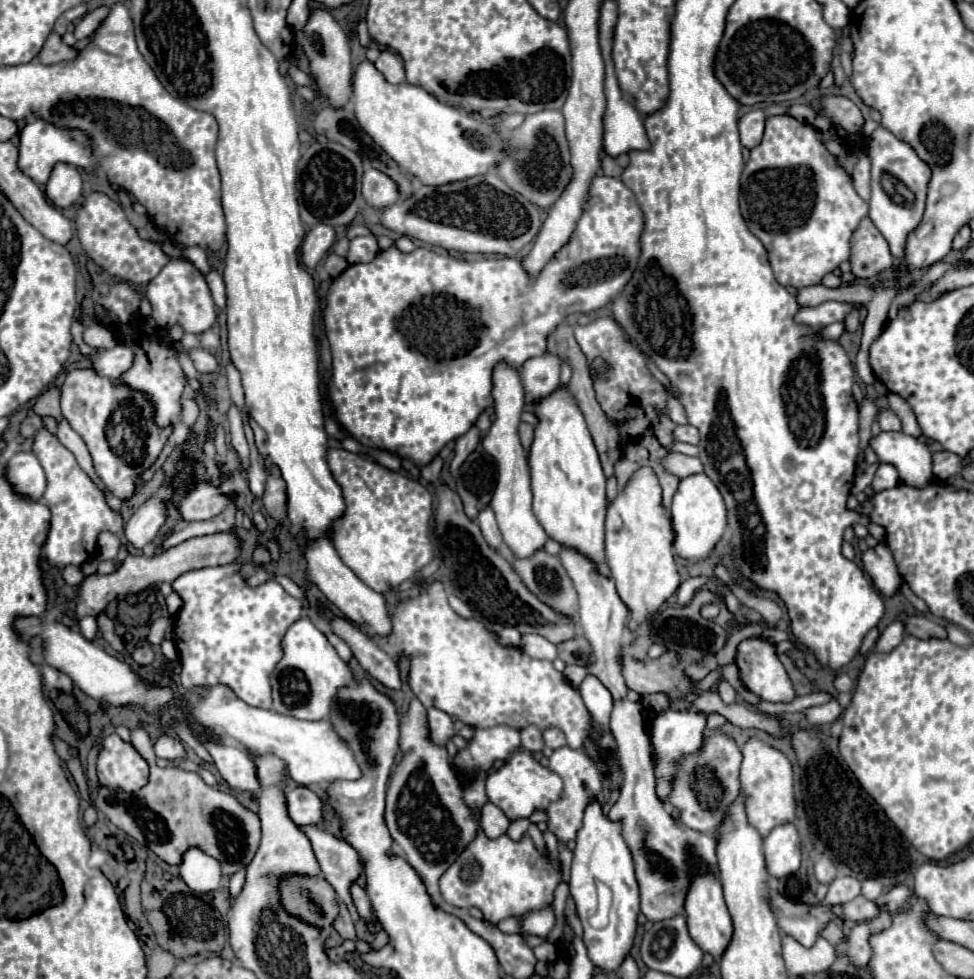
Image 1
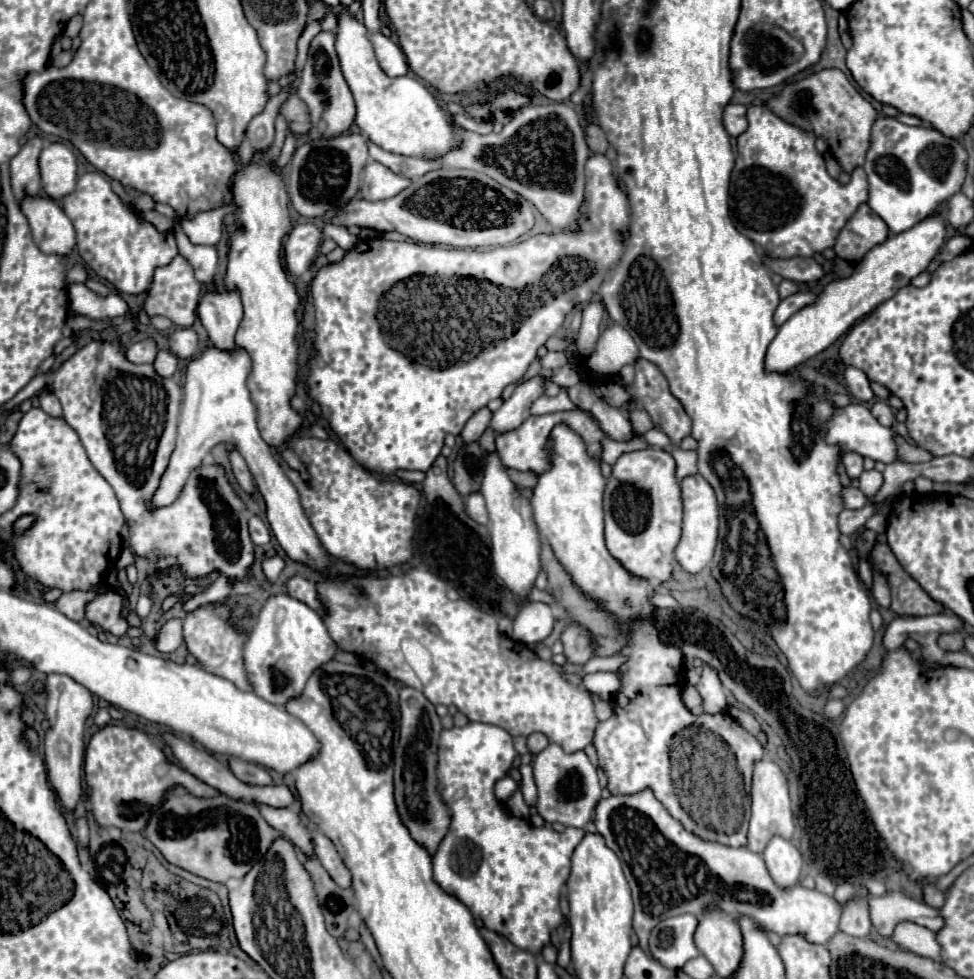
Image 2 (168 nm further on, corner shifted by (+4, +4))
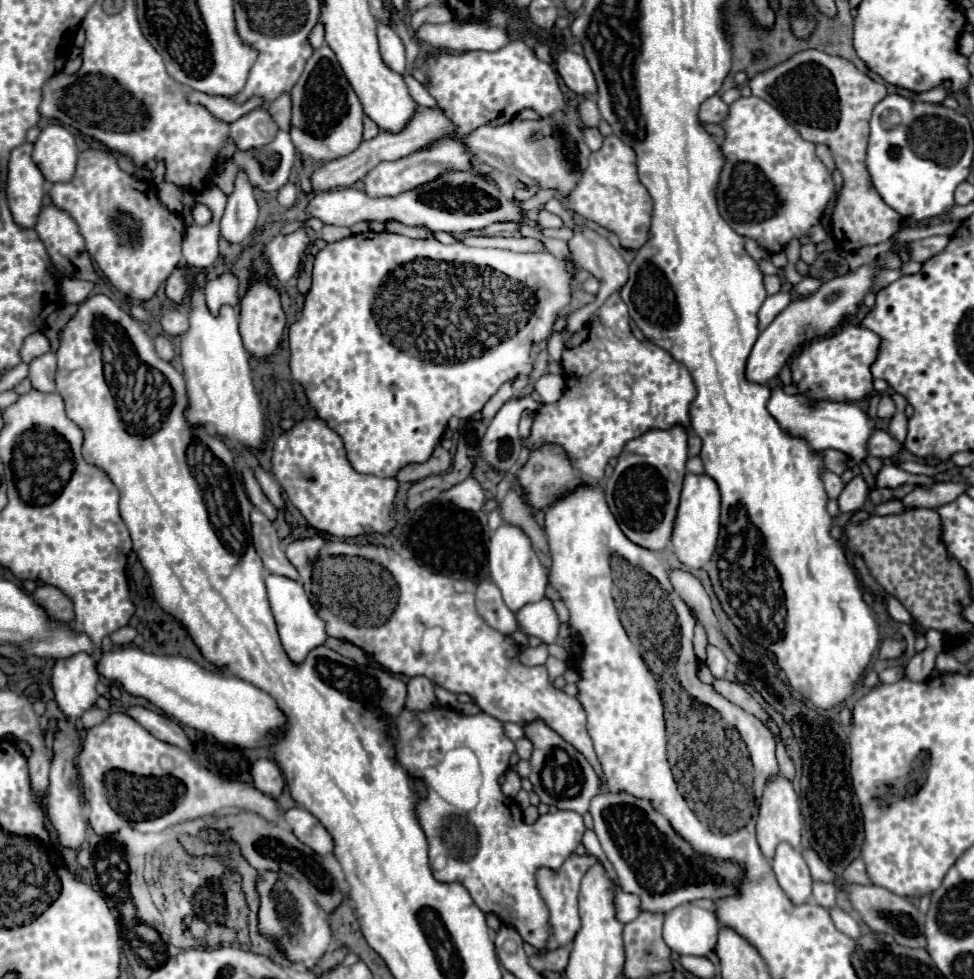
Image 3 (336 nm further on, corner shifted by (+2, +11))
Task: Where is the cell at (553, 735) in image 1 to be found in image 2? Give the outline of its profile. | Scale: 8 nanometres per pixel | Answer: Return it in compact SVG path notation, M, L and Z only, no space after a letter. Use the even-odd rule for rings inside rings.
M532 733L532 735L528 735L528 743L526 745L528 745L528 751L532 755L536 755L536 753L540 753L548 745L548 737L542 735L542 733Z

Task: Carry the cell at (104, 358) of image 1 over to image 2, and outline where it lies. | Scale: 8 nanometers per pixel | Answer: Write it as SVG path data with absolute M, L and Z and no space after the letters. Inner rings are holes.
M144 339L144 341L138 341L138 343L132 343L128 347L128 359L132 363L154 363L156 359L156 353L158 353L158 345L154 339Z

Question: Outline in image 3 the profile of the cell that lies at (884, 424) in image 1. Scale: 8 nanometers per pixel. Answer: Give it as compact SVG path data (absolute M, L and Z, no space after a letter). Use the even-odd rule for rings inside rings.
M884 394L878 404L878 418L892 418L894 412L896 412L896 406L894 406L892 398L888 394Z

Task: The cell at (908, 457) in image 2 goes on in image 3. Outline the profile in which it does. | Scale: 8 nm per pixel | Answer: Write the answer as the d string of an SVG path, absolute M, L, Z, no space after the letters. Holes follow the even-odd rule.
M876 430L868 442L868 450L870 450L870 456L874 458L890 458L890 456L896 456L900 450L904 450L904 444L898 442L888 432Z

